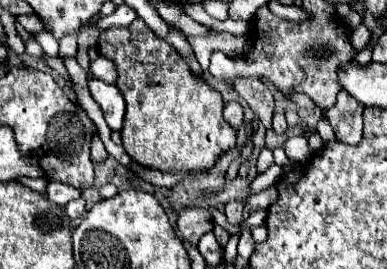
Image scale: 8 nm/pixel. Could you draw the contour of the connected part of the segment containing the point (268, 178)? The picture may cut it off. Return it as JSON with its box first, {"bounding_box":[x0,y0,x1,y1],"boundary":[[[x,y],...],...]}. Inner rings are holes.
{"bounding_box":[250,165,282,195],"boundary":[[[272,165],[266,173],[260,173],[260,175],[254,179],[254,185],[250,187],[250,195],[256,195],[256,193],[268,189],[270,185],[274,185],[274,181],[278,181],[280,175],[282,175],[282,167]]]}

